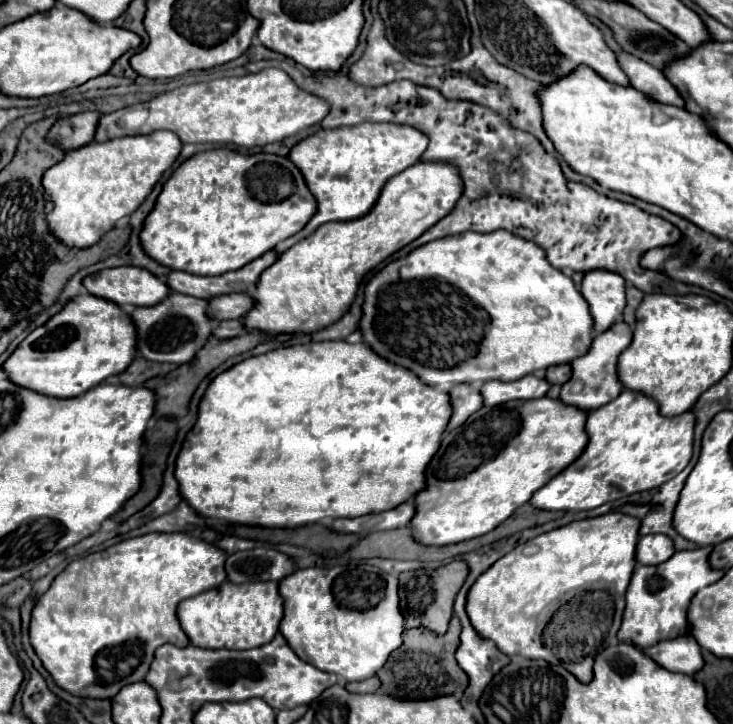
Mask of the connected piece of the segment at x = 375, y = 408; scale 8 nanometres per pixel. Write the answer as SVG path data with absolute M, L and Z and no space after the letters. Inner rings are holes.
M337 340L337 342L311 342L301 346L279 348L261 356L247 358L211 380L205 396L199 402L197 422L189 430L187 440L179 452L179 460L175 464L179 494L195 512L199 512L205 518L221 518L235 524L265 526L265 528L295 528L303 524L321 522L325 518L357 518L373 512L391 510L403 504L405 500L409 500L411 496L415 496L419 490L423 490L425 466L439 448L441 434L449 422L449 416L451 416L451 404L449 404L449 394L445 390L423 384L413 372L407 372L405 368L399 368L397 364L379 358L363 342L349 344Z

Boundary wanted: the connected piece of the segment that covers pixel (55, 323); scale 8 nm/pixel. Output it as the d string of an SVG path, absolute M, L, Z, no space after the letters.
M81 294L69 300L65 308L55 316L51 316L43 326L35 328L7 358L3 370L7 378L21 388L53 398L75 398L91 390L111 374L121 374L131 364L133 354L135 354L135 326L131 324L131 318L123 314L117 304L111 304L91 294Z

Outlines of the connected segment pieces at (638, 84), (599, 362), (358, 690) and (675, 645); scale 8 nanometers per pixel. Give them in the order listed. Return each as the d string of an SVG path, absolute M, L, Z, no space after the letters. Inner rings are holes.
M617 52L617 60L619 66L623 66L623 72L627 74L633 88L639 88L639 92L647 92L647 96L661 104L683 106L683 98L677 94L677 90L671 86L671 82L663 76L659 68L653 68L651 64L627 52Z
M617 322L607 332L595 336L589 352L571 362L573 376L571 376L571 380L567 384L563 384L559 400L563 404L575 406L575 408L579 408L583 412L597 410L597 408L609 404L611 400L615 400L623 390L621 382L617 380L617 358L629 344L631 344L631 328L625 322Z
M373 676L373 678L361 680L361 682L349 682L349 684L345 684L345 688L355 694L371 694L371 692L379 690L379 678Z
M685 634L675 640L661 640L659 644L643 650L655 664L667 668L669 672L693 676L703 668L701 648L693 636Z

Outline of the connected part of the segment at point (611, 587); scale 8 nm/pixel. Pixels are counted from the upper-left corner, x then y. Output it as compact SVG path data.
M611 512L597 518L575 520L567 526L545 532L537 538L519 544L503 560L497 560L467 594L467 616L473 628L495 642L507 656L523 656L529 660L545 660L561 664L579 682L587 684L593 678L593 660L601 652L607 632L617 632L625 610L625 590L635 568L635 546L639 538L639 520Z

